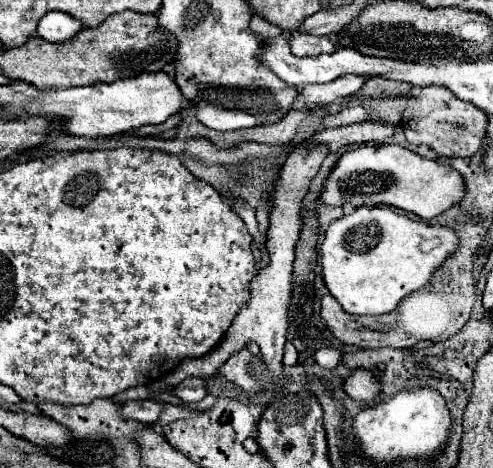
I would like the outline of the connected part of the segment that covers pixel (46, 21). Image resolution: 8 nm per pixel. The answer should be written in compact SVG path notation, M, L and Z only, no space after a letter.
M48 12L40 18L36 34L48 42L64 42L74 38L82 28L82 22L66 12Z

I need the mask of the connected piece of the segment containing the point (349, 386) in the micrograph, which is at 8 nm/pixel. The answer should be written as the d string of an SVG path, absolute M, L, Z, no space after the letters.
M354 368L350 376L344 380L344 392L354 400L362 400L370 404L380 394L380 382L374 380L370 370Z

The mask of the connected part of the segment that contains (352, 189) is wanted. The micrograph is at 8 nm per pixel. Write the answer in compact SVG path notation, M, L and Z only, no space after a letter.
M360 146L340 156L336 168L328 176L326 188L320 196L322 202L332 206L352 204L388 204L402 208L420 216L422 220L432 220L452 206L460 204L466 196L466 180L460 172L440 160L432 160L410 152L402 146Z

